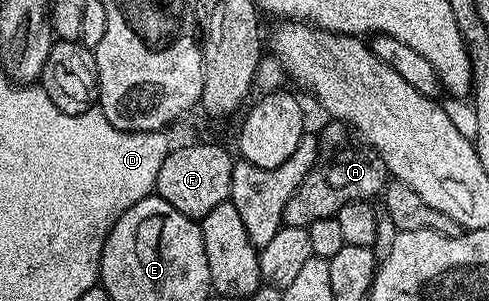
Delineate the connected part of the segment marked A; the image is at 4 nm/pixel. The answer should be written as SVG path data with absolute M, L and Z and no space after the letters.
M329 121L319 131L317 162L311 173L303 177L295 193L291 193L291 201L285 206L284 226L309 228L315 221L334 218L350 201L369 201L374 198L372 195L380 196L385 190L385 163L372 147L358 142L350 128L340 121Z

